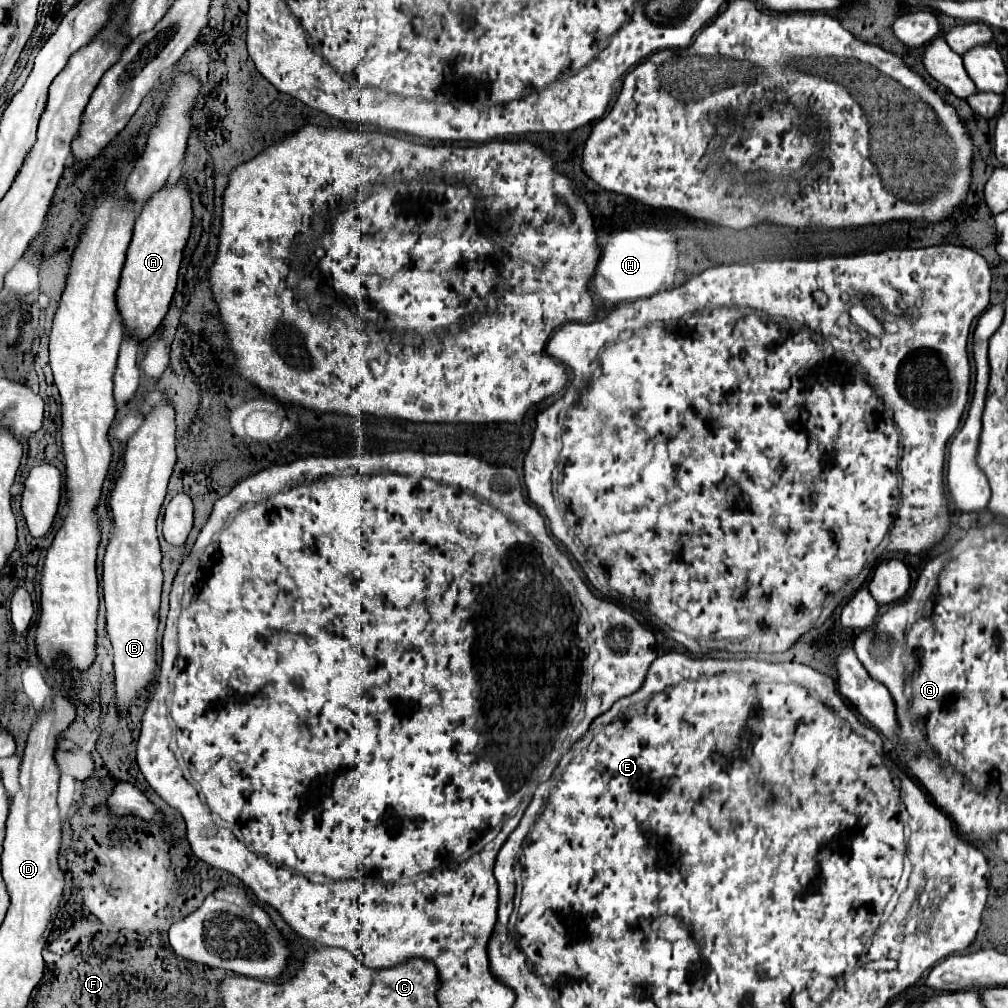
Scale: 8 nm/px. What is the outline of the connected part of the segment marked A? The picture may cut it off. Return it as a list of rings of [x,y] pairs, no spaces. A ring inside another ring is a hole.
[[[184,179],[168,183],[156,191],[148,203],[142,207],[132,243],[126,255],[126,265],[122,269],[122,279],[118,287],[118,309],[124,321],[124,329],[138,339],[146,339],[156,331],[168,313],[172,295],[176,291],[178,269],[182,261],[182,251],[192,227],[192,201]]]

